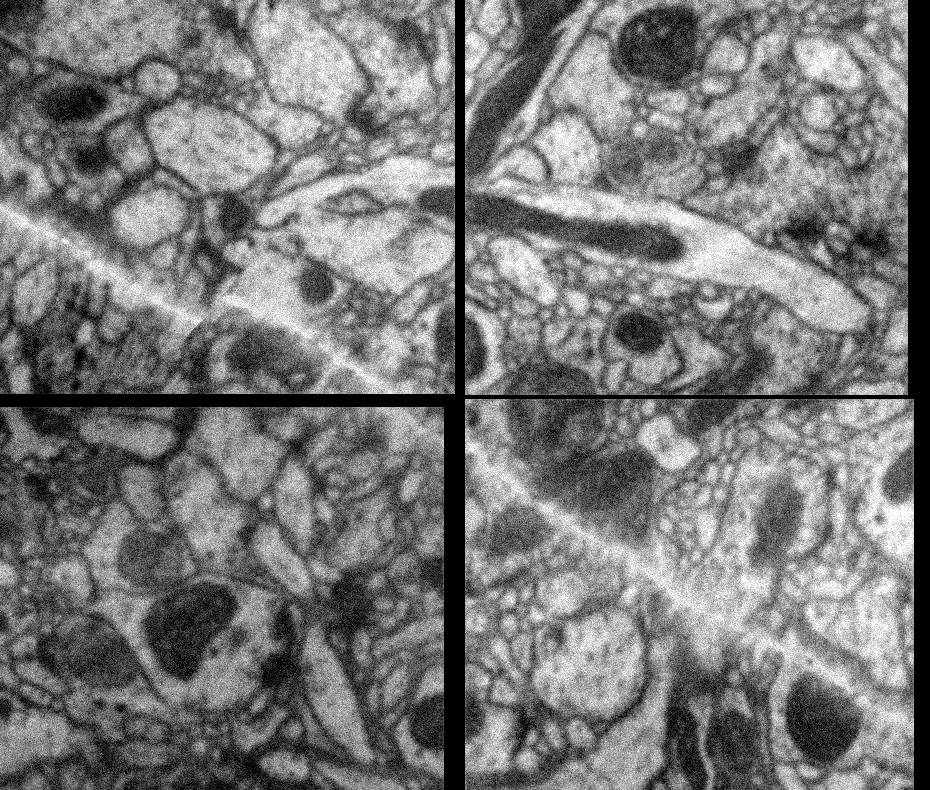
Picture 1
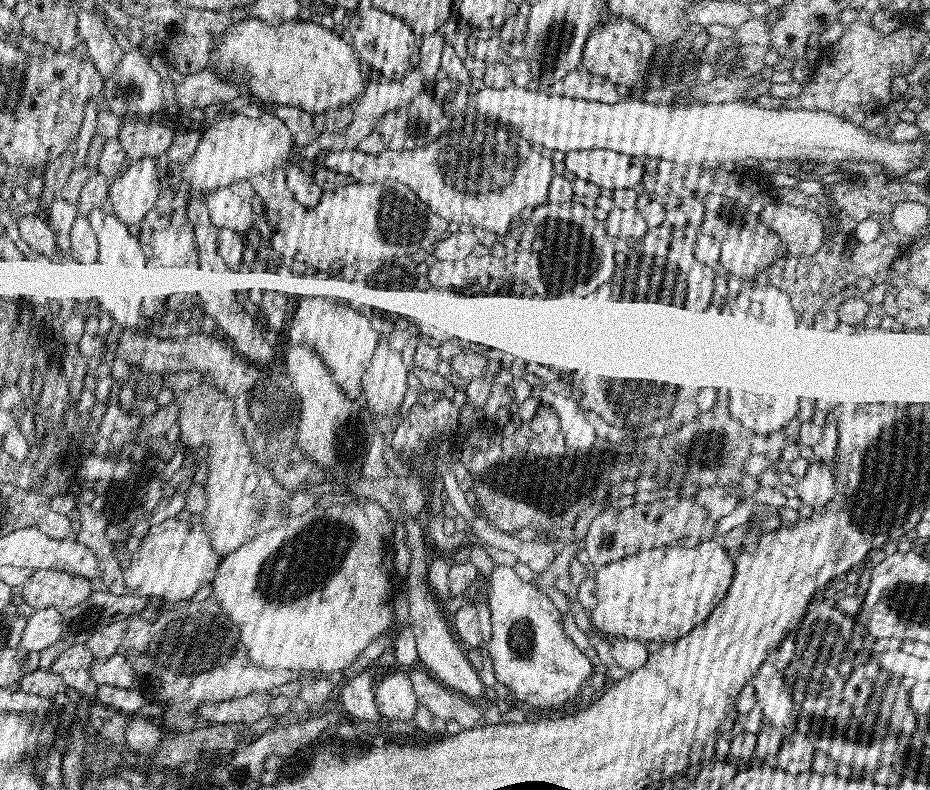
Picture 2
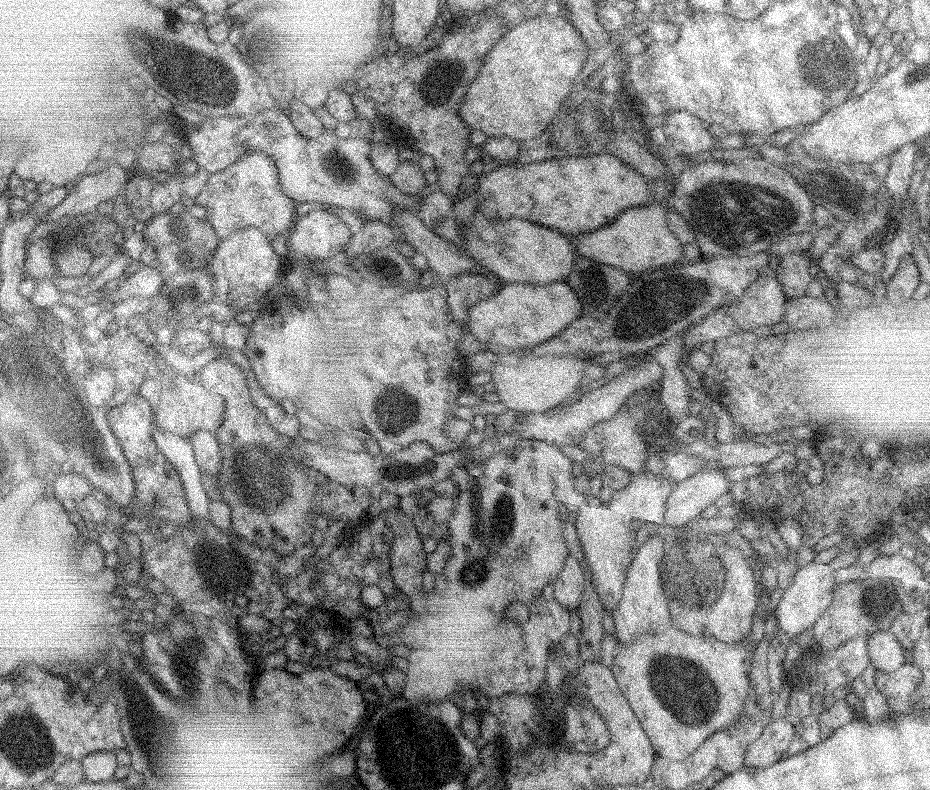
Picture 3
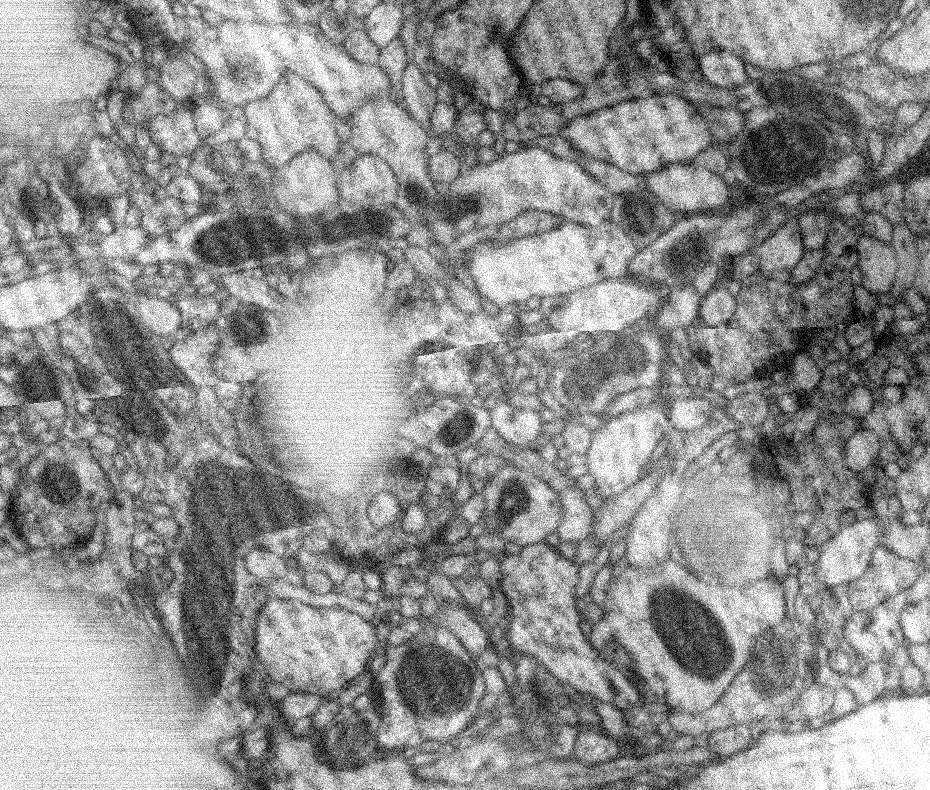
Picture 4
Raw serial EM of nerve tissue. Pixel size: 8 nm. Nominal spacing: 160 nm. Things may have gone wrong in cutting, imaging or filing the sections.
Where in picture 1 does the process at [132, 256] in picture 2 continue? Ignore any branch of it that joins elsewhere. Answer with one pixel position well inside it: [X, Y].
[152, 442]

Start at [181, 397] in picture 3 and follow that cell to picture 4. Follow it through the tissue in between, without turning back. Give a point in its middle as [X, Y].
[255, 343]

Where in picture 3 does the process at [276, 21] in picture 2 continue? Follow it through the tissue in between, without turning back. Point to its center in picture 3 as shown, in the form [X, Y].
[684, 134]

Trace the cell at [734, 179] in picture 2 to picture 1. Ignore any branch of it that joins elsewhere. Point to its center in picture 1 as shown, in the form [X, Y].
[598, 280]

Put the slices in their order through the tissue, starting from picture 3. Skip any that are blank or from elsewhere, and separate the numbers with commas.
3, 4, 1, 2

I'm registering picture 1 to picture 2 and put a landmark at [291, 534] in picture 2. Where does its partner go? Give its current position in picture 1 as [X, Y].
[184, 584]

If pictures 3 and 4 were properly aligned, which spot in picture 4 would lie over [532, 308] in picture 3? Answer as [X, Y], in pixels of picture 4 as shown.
[584, 253]

